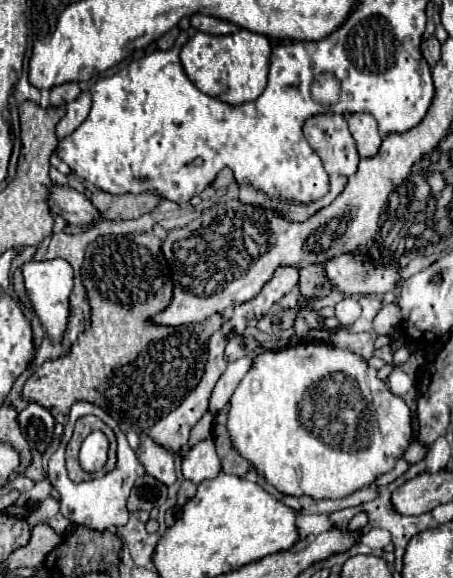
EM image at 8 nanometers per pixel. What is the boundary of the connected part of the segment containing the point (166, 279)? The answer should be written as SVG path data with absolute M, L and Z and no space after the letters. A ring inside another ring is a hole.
M153 231L129 233L127 237L105 235L89 243L81 265L81 283L87 291L87 301L91 305L91 327L77 337L67 355L45 361L27 379L21 391L23 401L35 401L37 405L45 407L61 425L67 423L69 409L77 401L93 403L105 409L113 419L121 419L121 425L125 429L137 427L137 431L147 431L161 417L169 415L197 387L197 381L201 379L207 361L207 341L221 327L221 315L209 317L201 325L187 325L185 333L183 327L161 327L149 323L147 317L163 311L169 305L173 293L173 281L163 263L165 261L161 253L161 239L155 237Z

